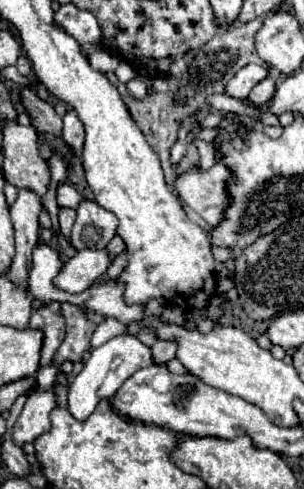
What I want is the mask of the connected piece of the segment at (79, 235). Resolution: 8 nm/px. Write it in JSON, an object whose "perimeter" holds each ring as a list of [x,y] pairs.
{"perimeter":[[[83,200],[77,208],[77,220],[71,230],[71,242],[77,250],[105,248],[117,232],[117,216],[93,200]]]}

